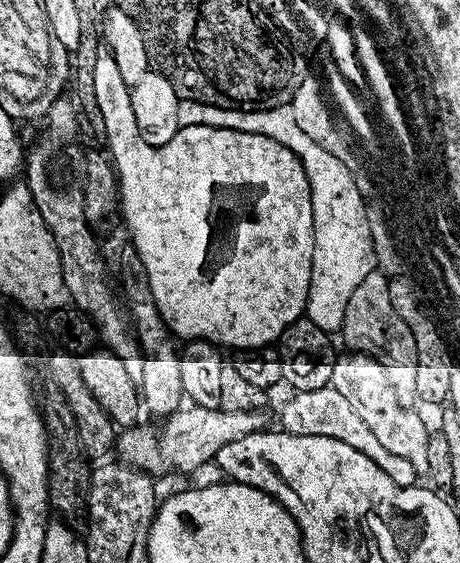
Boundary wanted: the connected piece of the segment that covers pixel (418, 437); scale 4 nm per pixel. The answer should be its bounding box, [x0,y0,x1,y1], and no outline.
[330,354,431,474]

